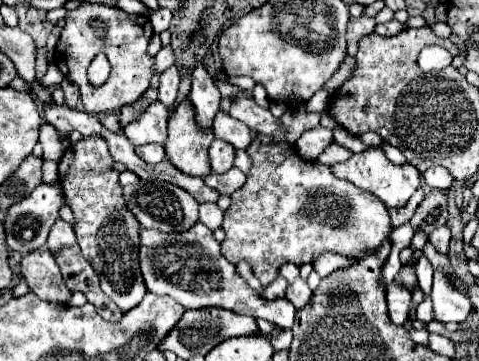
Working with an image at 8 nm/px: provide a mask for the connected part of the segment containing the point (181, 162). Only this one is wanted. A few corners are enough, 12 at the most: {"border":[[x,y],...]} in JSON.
{"border":[[189,99],[173,107],[165,151],[179,171],[211,171],[215,135],[199,131]]}

